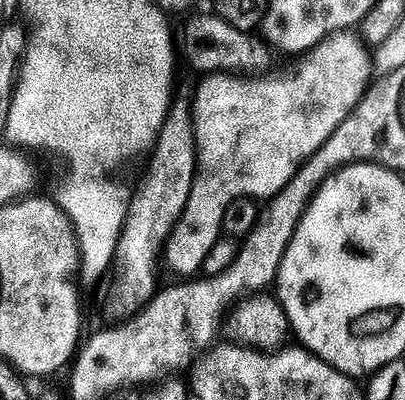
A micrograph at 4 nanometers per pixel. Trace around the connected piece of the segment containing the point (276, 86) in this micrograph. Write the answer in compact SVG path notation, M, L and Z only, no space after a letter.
M353 30L336 32L332 36L327 36L325 40L319 42L314 48L308 51L303 61L305 62L302 64L301 69L294 76L277 76L274 80L263 80L267 78L246 78L241 74L209 74L202 79L205 81L202 82L197 92L195 91L193 117L195 118L197 167L199 174L193 180L191 198L187 202L187 206L183 210L179 222L174 226L172 234L169 235L169 241L165 243L163 249L164 263L169 263L170 270L177 275L177 278L193 278L204 269L207 254L211 254L211 250L217 244L218 240L222 239L223 232L221 232L221 227L225 224L225 215L228 214L233 200L245 200L250 196L253 200L268 202L283 191L287 186L287 182L291 182L291 178L295 178L295 174L301 169L301 165L305 161L310 160L327 142L327 138L331 138L335 134L335 130L339 130L339 126L344 120L357 109L359 102L365 97L366 92L369 91L371 81L375 76L374 57L371 55L370 49L362 37Z

